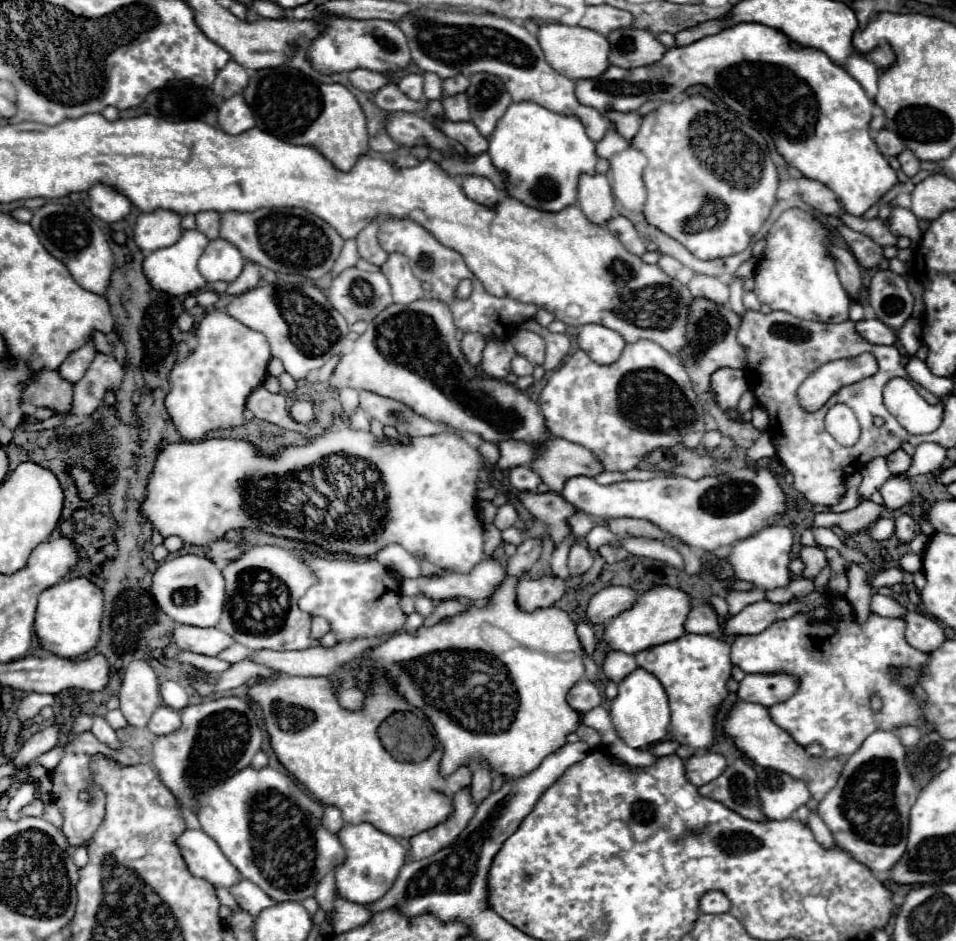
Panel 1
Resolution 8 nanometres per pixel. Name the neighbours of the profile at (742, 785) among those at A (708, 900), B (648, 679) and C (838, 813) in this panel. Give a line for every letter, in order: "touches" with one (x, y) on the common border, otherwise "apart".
A: apart
B: apart
C: apart

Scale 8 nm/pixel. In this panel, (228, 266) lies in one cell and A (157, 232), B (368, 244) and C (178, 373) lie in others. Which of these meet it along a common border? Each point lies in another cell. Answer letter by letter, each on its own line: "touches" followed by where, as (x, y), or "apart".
A: apart
B: apart
C: apart

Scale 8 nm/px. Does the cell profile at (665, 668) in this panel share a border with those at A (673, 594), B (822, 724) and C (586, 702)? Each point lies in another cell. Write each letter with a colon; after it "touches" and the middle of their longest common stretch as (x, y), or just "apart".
A: touches (661, 643)
B: touches (729, 652)
C: apart

